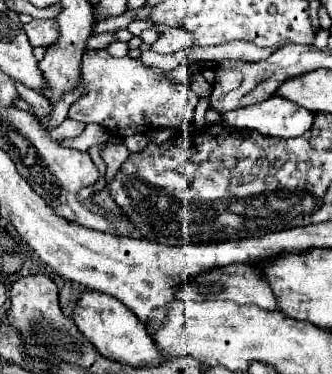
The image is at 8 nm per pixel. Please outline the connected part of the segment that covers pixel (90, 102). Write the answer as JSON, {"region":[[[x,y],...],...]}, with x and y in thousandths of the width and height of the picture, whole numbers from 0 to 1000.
{"region":[[[316,131],[256,136],[244,195],[262,217],[262,249],[214,281],[208,313],[250,329],[292,329],[361,369],[449,356],[455,345],[485,340],[539,340],[551,324],[581,318],[599,270],[563,227],[509,222],[479,184],[437,179],[425,158],[352,158],[316,142]]]}

